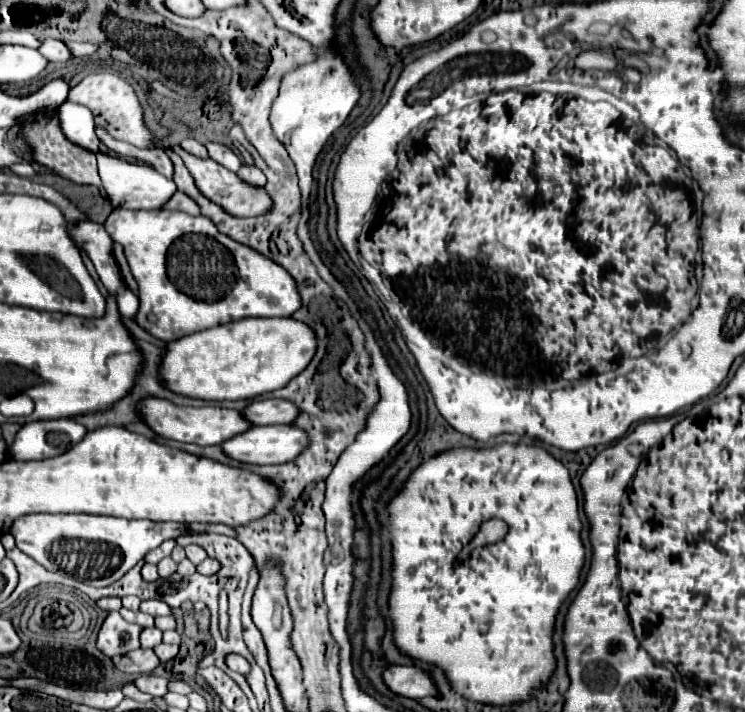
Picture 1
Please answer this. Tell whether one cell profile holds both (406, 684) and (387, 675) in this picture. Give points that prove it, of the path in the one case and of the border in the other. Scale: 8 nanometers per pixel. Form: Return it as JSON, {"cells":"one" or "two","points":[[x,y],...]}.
{"cells":"one","points":[[403,688]]}

